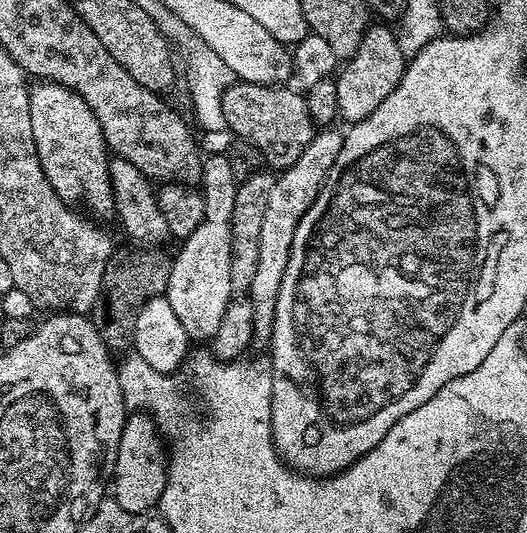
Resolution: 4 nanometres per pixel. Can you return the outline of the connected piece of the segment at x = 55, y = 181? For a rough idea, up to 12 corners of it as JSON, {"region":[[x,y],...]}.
{"region":[[47,80],[28,99],[50,187],[97,218],[116,200],[110,150],[75,90]]}

